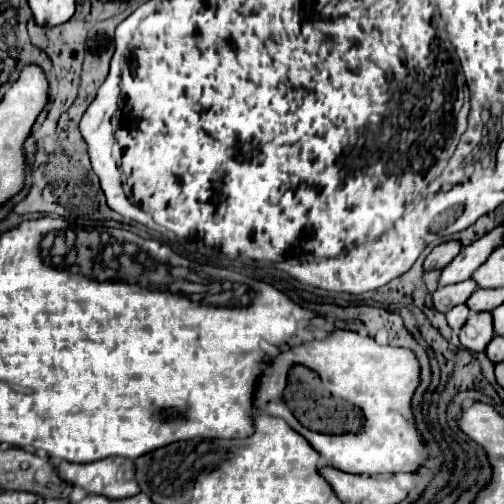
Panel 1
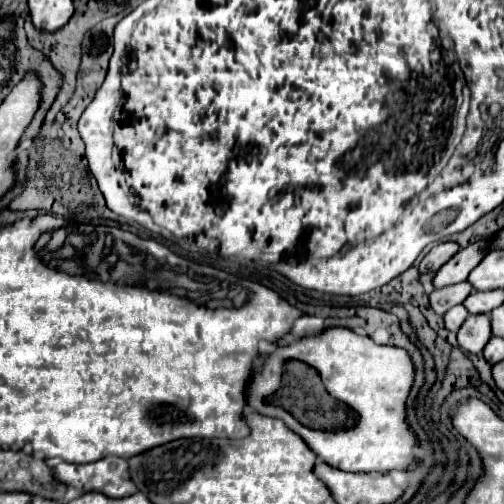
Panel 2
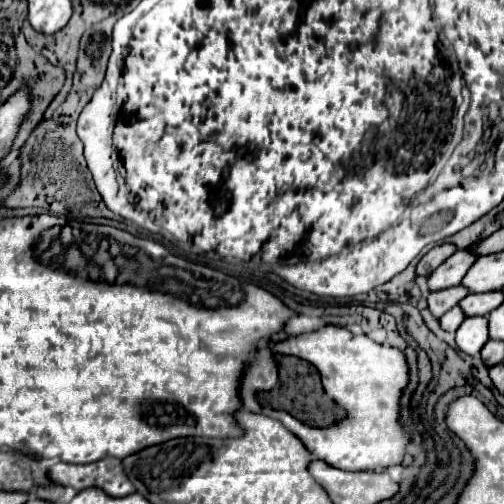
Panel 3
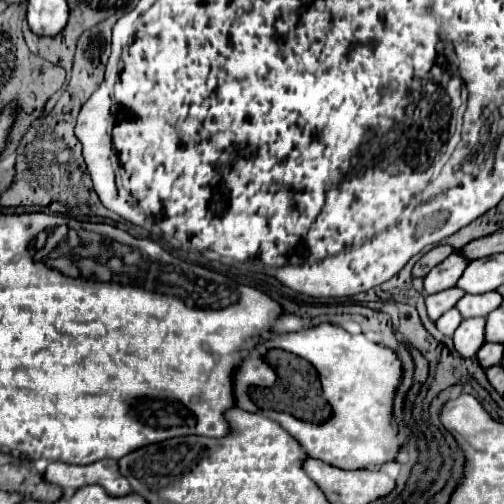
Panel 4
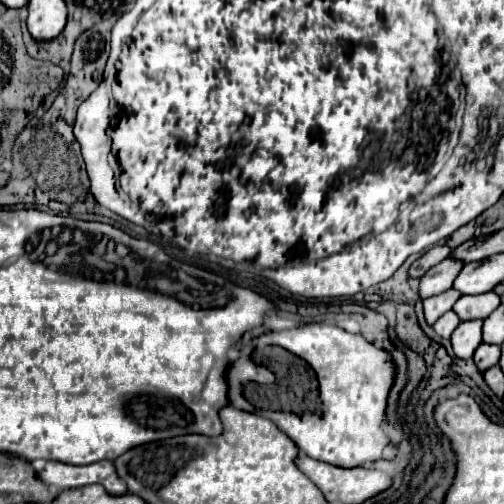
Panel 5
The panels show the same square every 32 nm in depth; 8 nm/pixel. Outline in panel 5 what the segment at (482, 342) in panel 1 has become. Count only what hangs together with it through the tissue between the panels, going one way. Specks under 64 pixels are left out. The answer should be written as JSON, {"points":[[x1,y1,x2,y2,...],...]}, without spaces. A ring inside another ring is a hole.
{"points":[[470,320,470,322,460,322,456,326,456,330,452,332,452,350,454,350,454,356,460,358,460,360,468,360,472,358,476,346,480,346,480,328,482,328,482,322,480,320]]}

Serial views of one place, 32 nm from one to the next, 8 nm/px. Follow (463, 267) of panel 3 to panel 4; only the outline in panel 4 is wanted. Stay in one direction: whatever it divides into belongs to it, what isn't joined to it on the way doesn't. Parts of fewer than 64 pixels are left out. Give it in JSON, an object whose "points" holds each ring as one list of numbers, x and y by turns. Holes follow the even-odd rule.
{"points":[[450,254,444,262,440,262,438,266,434,266,426,276,424,276,424,294,436,294,442,290,448,290,456,284,456,280,460,278,460,272,464,272,468,260,462,260,464,256]]}

